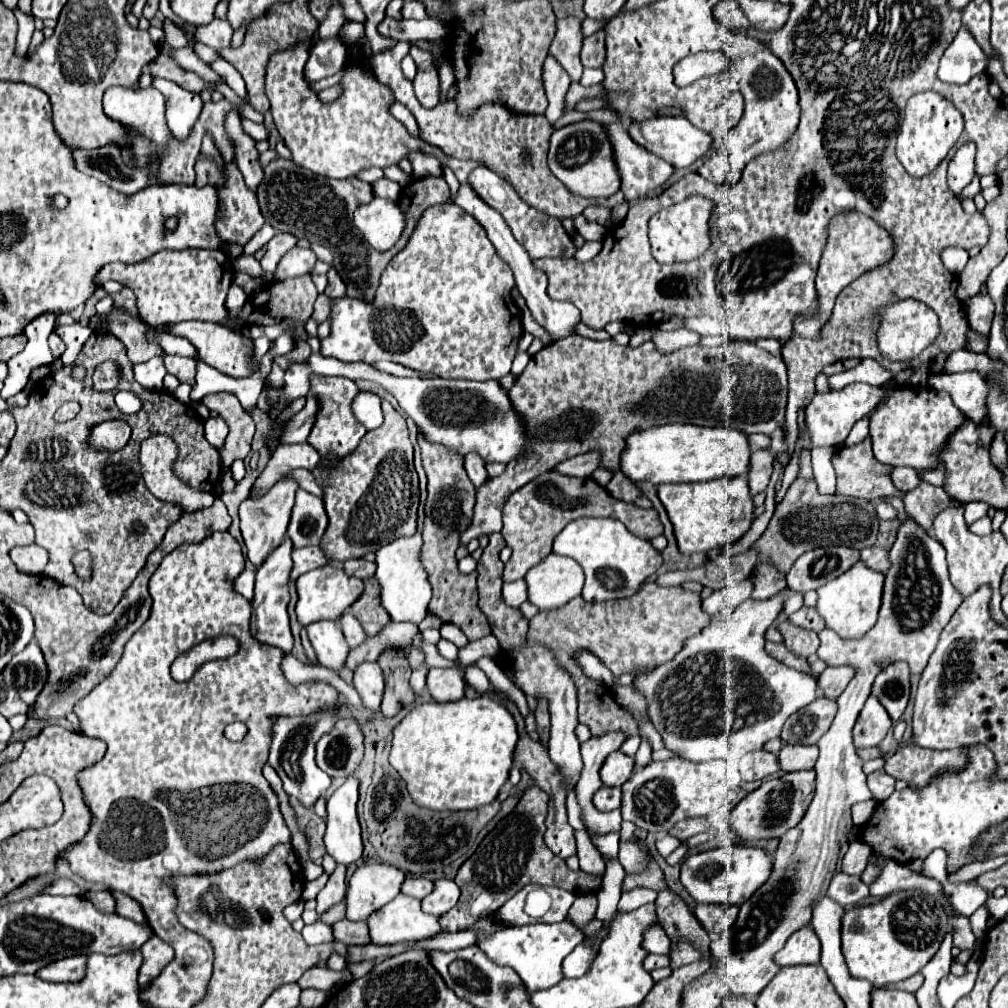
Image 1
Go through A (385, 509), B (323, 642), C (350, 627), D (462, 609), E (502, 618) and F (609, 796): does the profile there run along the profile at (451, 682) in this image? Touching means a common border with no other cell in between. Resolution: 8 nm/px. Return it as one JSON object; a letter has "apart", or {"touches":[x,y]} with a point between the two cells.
{"A":"apart","B":"apart","C":"apart","D":"apart","E":"apart","F":"apart"}

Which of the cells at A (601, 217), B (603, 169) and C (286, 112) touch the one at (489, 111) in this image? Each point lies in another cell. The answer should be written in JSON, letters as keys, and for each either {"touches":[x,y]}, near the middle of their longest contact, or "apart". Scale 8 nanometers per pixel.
{"A":{"touches":[586,207]},"B":{"touches":[557,177]},"C":{"touches":[448,154]}}

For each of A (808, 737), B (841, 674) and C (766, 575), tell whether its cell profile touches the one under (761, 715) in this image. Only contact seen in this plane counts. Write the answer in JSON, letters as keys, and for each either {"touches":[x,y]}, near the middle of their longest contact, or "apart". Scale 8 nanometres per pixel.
{"A":{"touches":[794,712]},"B":{"touches":[817,685]},"C":{"touches":[767,597]}}

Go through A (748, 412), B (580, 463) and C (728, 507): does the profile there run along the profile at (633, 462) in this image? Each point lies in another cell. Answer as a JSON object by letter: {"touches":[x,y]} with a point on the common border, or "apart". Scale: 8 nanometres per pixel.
{"A":{"touches":[668,423]},"B":"apart","C":{"touches":[701,481]}}

